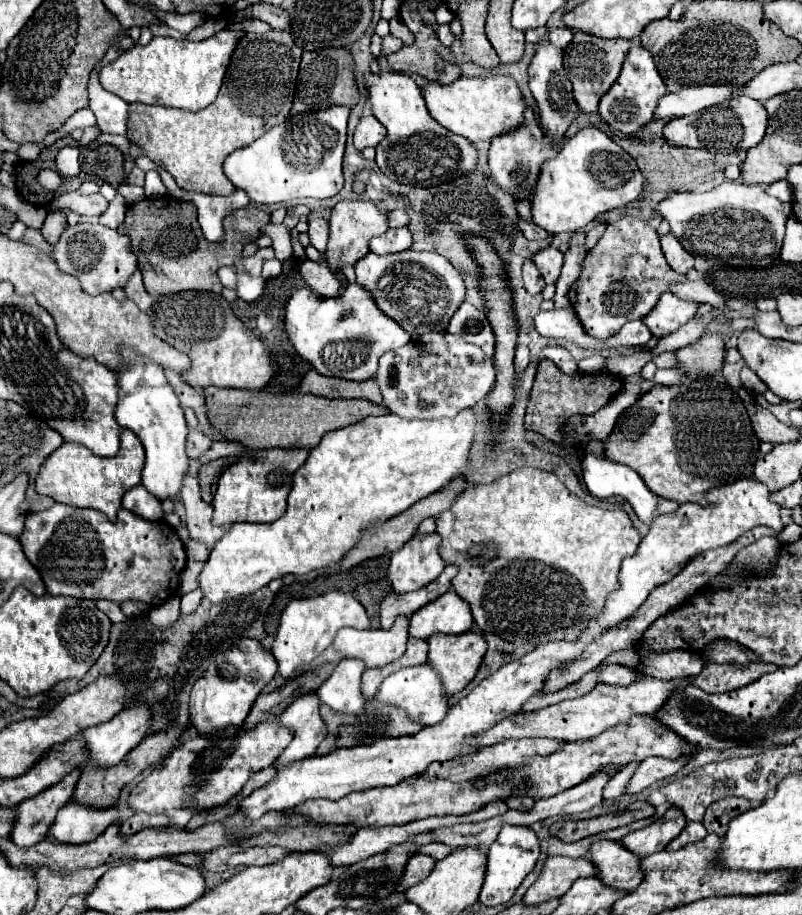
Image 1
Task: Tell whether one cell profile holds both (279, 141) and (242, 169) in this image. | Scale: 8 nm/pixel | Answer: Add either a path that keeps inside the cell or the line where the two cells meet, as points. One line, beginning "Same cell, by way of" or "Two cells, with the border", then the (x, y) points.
Same cell, by way of (260, 154)

